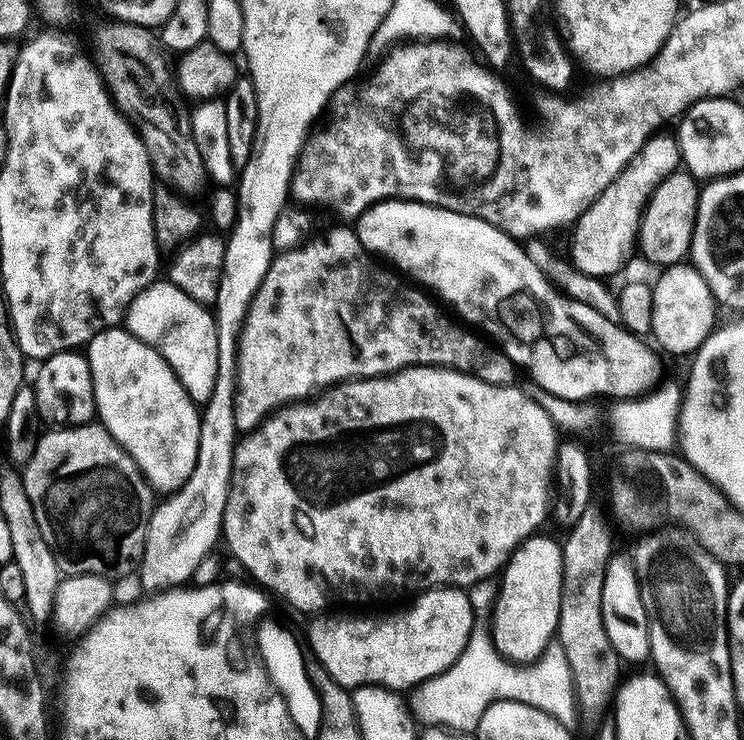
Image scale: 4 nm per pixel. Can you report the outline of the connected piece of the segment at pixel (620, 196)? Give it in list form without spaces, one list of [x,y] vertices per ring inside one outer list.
[[[657,134],[650,136],[648,141],[634,154],[634,158],[620,171],[598,194],[592,205],[585,208],[584,213],[576,219],[572,232],[572,265],[586,275],[609,278],[628,258],[637,251],[640,234],[640,218],[648,199],[652,197],[652,189],[681,167],[680,145],[677,137]]]

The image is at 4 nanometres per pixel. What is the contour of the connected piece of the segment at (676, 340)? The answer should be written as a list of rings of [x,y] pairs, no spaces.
[[[688,262],[665,267],[664,272],[652,284],[654,298],[654,318],[652,319],[651,339],[656,339],[668,352],[687,357],[695,353],[702,342],[717,327],[718,305],[712,299],[710,286],[702,278],[700,271]]]

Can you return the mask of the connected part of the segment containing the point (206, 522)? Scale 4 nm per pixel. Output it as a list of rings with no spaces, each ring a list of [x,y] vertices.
[[[224,340],[218,341],[218,376],[215,379],[214,394],[210,397],[207,403],[204,405],[204,409],[201,411],[200,424],[199,424],[199,446],[198,446],[198,458],[195,460],[194,470],[191,471],[190,478],[183,484],[179,491],[171,493],[168,497],[165,497],[164,502],[160,501],[155,505],[153,509],[151,520],[147,526],[147,538],[143,548],[143,558],[140,560],[140,567],[138,569],[138,577],[140,576],[140,584],[146,589],[147,593],[155,594],[161,591],[167,591],[174,587],[181,587],[185,585],[190,579],[196,566],[200,564],[203,557],[211,553],[214,548],[214,544],[221,537],[223,531],[224,514],[226,506],[226,498],[229,492],[229,483],[232,481],[232,466],[233,466],[233,450],[235,448],[236,441],[238,439],[238,433],[236,431],[236,423],[234,422],[234,404],[236,393],[236,353],[238,348],[224,348]]]

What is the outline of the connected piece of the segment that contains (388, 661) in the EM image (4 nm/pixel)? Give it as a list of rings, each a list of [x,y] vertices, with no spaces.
[[[451,586],[429,588],[427,592],[419,593],[419,595],[417,595],[409,604],[412,605],[410,605],[409,608],[402,609],[401,612],[392,612],[389,616],[376,616],[373,620],[371,620],[368,616],[328,616],[329,614],[317,615],[315,619],[313,619],[316,621],[314,621],[308,628],[308,644],[312,647],[311,655],[318,662],[322,662],[322,666],[326,666],[326,670],[330,674],[330,678],[334,678],[334,682],[338,682],[342,687],[349,690],[355,690],[364,684],[373,684],[379,688],[390,688],[393,690],[411,690],[423,684],[424,681],[430,679],[431,676],[436,676],[439,672],[445,672],[445,670],[447,670],[447,668],[449,668],[462,654],[462,650],[466,646],[466,642],[472,633],[472,626],[474,623],[472,611],[474,611],[474,605],[472,603],[471,595],[469,595],[465,589],[453,588]]]

